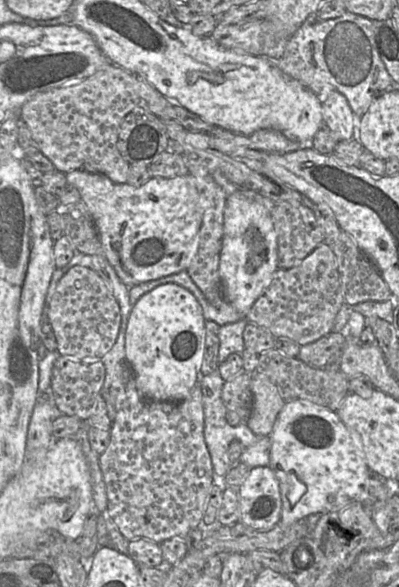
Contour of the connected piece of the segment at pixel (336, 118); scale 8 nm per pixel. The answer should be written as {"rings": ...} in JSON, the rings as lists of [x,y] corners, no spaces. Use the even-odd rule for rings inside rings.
{"rings":[[[338,91],[322,98],[323,121],[339,141],[354,139],[354,115],[346,97]]]}

